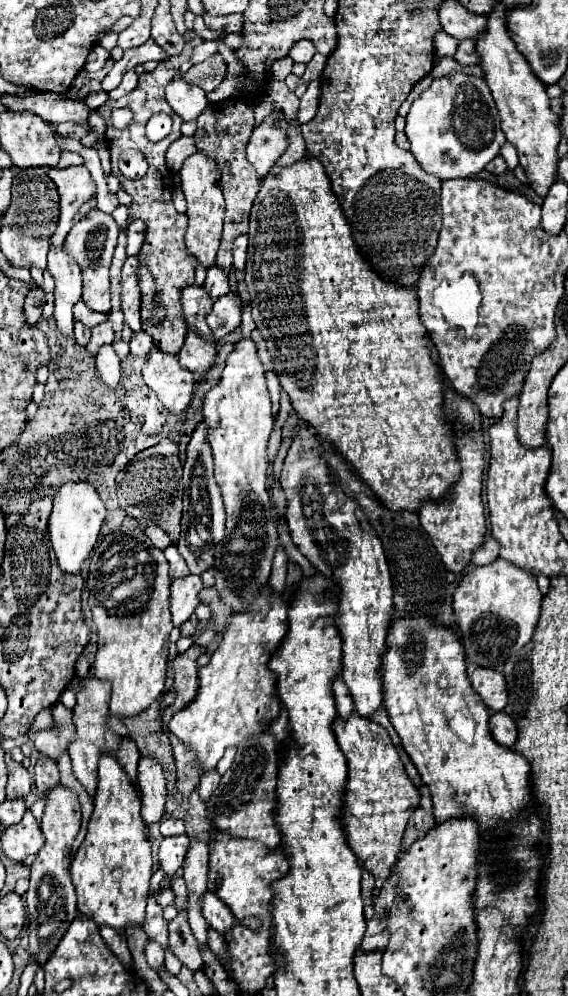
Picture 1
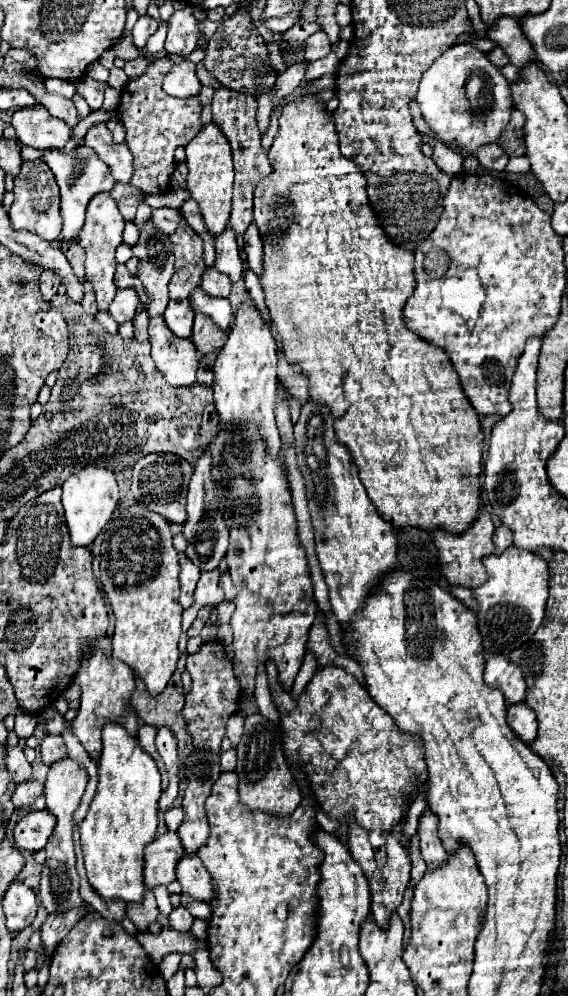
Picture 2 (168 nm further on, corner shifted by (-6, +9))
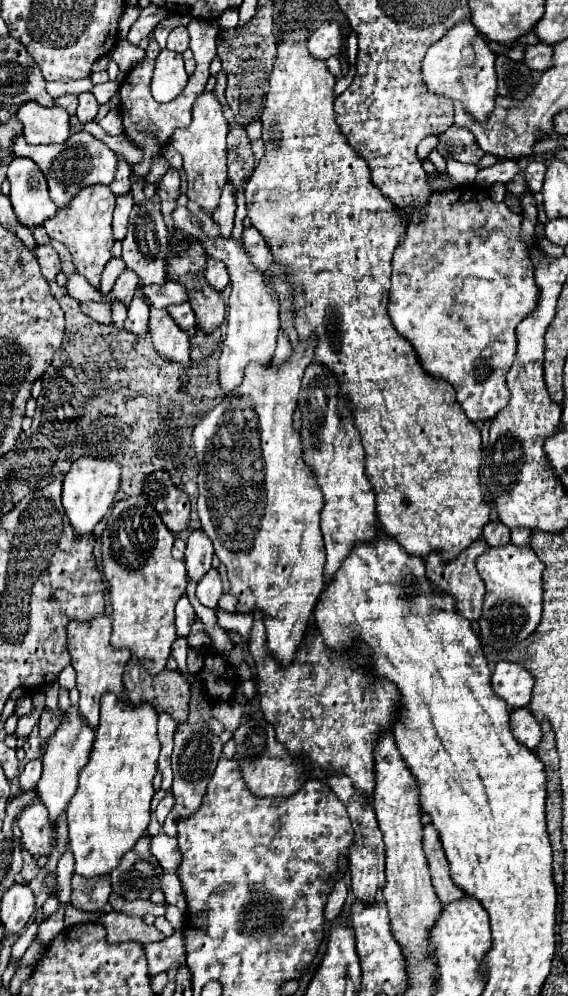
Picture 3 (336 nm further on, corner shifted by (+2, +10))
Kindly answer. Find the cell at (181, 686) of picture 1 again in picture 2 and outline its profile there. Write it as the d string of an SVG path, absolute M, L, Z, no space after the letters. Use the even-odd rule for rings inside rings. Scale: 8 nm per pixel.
M210 641L200 647L198 653L188 655L186 671L192 675L194 683L184 703L186 731L192 737L196 749L206 749L210 753L220 753L220 741L226 735L226 721L238 709L240 687L236 687L236 677L232 673L230 659L224 655L224 645L220 641Z

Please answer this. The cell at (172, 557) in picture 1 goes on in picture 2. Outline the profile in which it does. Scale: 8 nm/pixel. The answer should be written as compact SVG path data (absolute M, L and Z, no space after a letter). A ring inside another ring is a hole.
M180 553L180 583L182 583L180 603L182 607L192 605L192 593L194 593L198 577L200 577L200 569L194 563L190 563L190 559L184 553Z

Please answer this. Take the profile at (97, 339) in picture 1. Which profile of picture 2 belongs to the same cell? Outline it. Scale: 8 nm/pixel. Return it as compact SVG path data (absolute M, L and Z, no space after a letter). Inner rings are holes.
M118 289L118 293L116 293L116 297L114 297L108 313L112 315L112 319L118 325L122 325L126 321L132 321L136 305L138 305L138 297L136 297L134 289Z

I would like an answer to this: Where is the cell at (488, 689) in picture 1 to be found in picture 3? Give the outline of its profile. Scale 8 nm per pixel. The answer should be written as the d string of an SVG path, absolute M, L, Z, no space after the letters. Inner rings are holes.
M498 662L492 674L494 694L510 708L526 708L530 704L534 678L532 674L514 662Z

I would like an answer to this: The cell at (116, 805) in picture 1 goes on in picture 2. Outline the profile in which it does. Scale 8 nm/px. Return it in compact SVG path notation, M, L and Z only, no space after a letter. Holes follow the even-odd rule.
M110 723L102 729L102 757L98 761L98 789L88 815L80 823L80 841L88 881L102 899L140 903L146 893L144 849L156 835L156 803L160 799L160 769L142 751L138 739L124 727Z

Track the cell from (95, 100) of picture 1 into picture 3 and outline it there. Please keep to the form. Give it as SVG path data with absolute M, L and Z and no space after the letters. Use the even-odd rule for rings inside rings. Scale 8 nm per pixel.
M82 92L78 96L78 100L80 100L80 104L78 104L76 114L78 114L80 122L92 122L96 118L96 114L98 114L98 108L100 108L94 94L92 92Z

